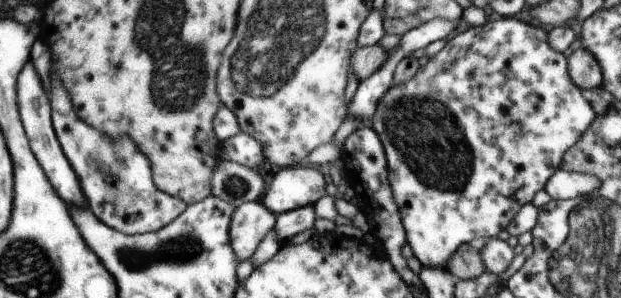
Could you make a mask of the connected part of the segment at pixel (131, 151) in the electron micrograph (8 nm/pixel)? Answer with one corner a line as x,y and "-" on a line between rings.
52,64
49,67
49,77
53,129
71,169
79,179
81,191
87,198
87,205
93,215
111,229
121,231
125,235
156,232
175,221
189,205
183,199
171,197
169,193
157,189
153,181
153,165
147,155
137,149
135,141
129,135
113,139
81,121

